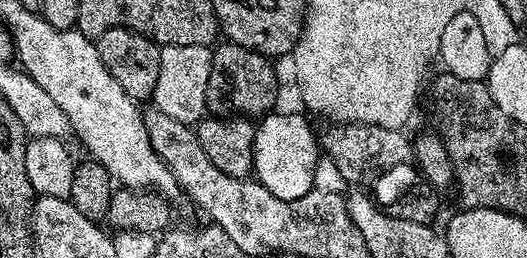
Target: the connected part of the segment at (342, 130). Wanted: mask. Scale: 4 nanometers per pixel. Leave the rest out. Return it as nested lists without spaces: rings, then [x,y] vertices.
[[[360,122],[331,124],[328,127],[321,134],[321,150],[333,160],[333,164],[337,164],[337,172],[341,172],[344,183],[371,182],[374,178],[381,177],[386,170],[395,170],[412,161],[413,142],[410,137],[406,138],[403,130]]]

